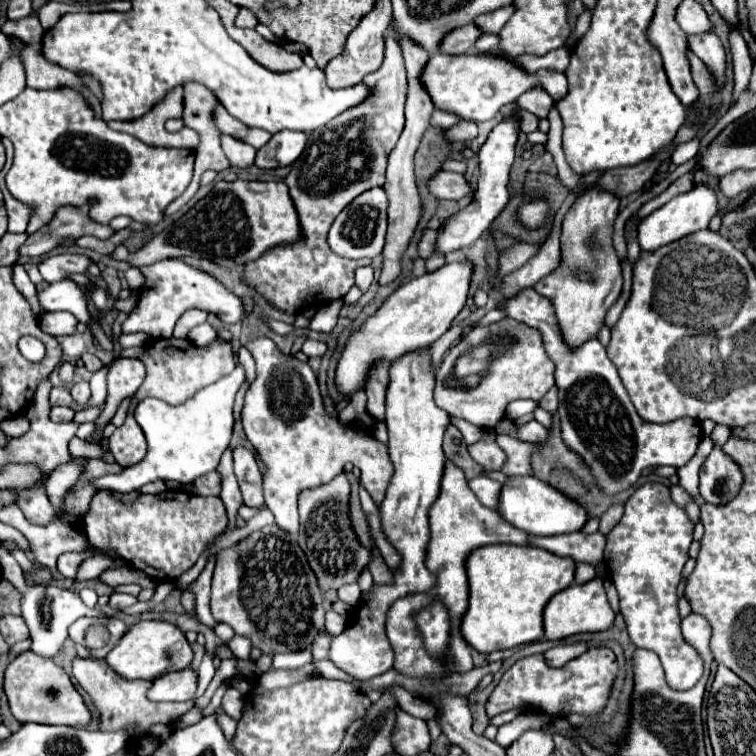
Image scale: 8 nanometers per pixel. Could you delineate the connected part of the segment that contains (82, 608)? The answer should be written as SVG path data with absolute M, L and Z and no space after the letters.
M43 588L43 590L21 590L21 594L23 594L23 600L21 600L23 618L25 618L29 632L31 632L31 638L33 638L31 650L39 656L45 656L45 658L51 658L59 652L59 648L63 646L63 642L67 638L69 626L77 618L81 618L81 616L106 617L96 607L88 608L85 606L79 598L79 592L61 590L61 588Z

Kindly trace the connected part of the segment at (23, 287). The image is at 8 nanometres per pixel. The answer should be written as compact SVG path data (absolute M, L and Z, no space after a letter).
M15 264L15 266L13 266L13 282L15 282L17 290L23 292L23 296L29 300L33 312L35 312L37 316L43 316L43 310L39 308L39 302L37 302L37 288L35 288L35 284L29 280L29 276L27 276L27 272L25 272L25 268L23 268L21 264Z

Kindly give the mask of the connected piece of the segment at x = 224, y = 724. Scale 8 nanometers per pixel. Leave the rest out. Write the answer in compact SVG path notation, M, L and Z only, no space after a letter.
M221 706L217 708L215 712L217 714L218 723L220 727L223 728L223 732L225 732L225 736L231 738L233 732L235 732L235 728L237 728L237 722L235 722L233 718L229 718Z

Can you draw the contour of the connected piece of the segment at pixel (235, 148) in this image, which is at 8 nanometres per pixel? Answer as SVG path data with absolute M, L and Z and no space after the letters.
M223 136L221 144L223 144L223 152L229 158L233 168L249 168L249 166L253 166L255 152L257 152L253 146L245 144L245 142L237 140L237 138L231 138L231 136Z

